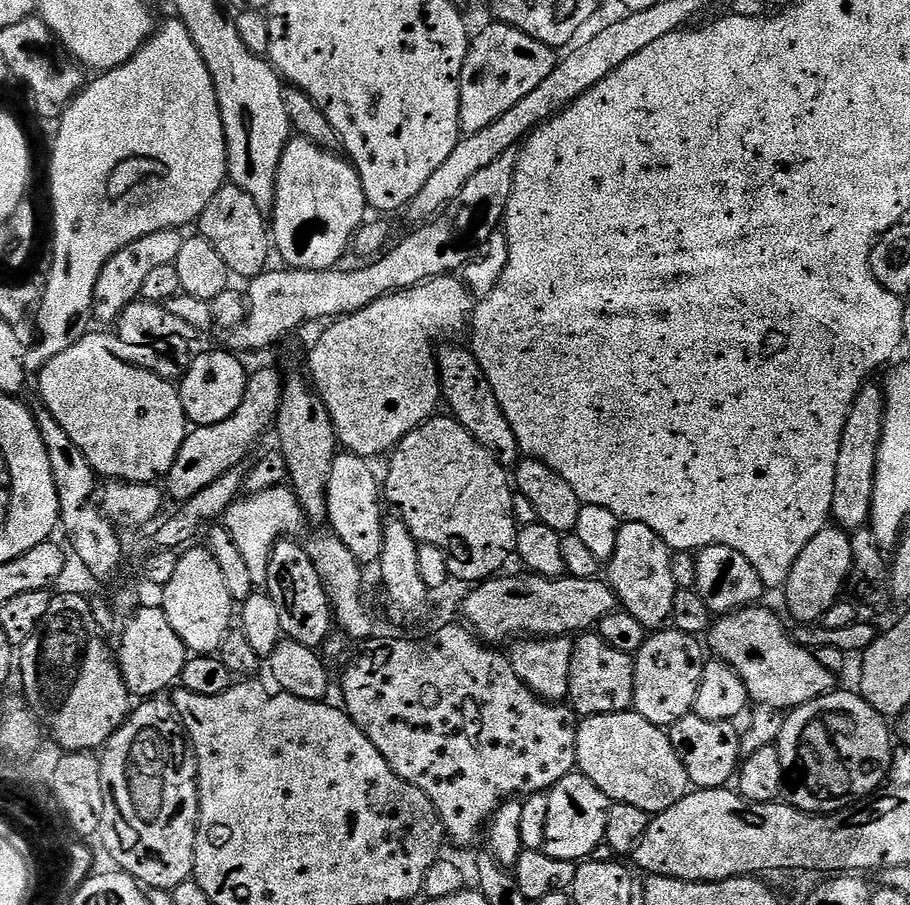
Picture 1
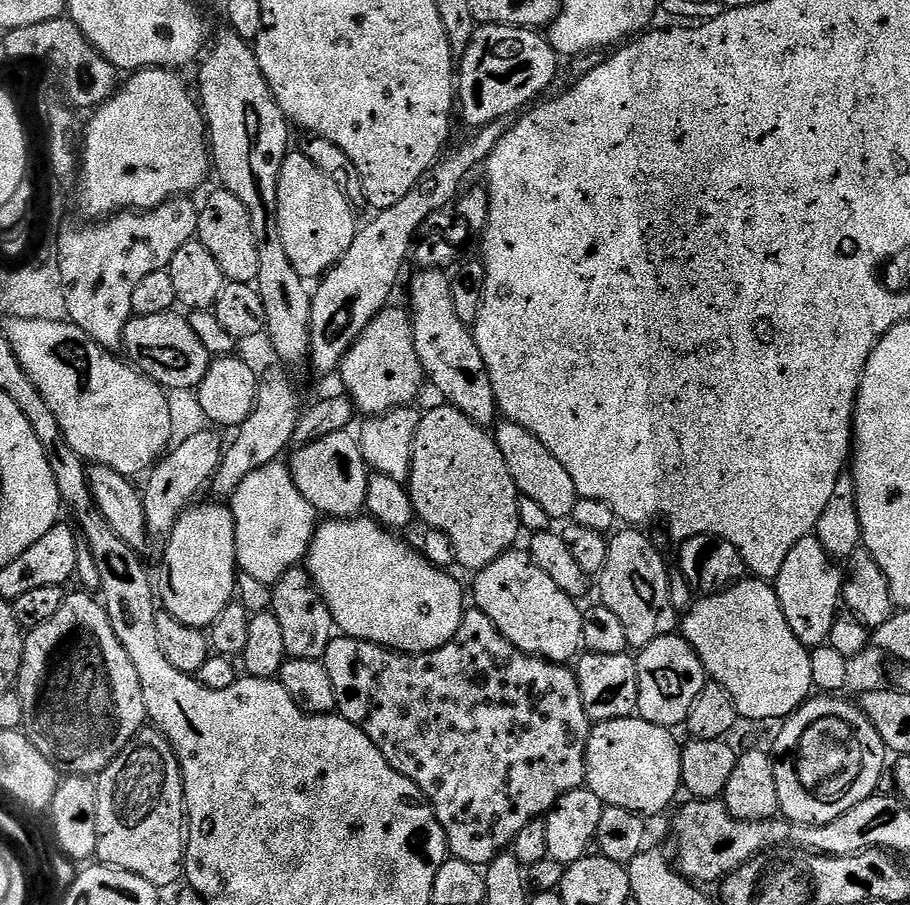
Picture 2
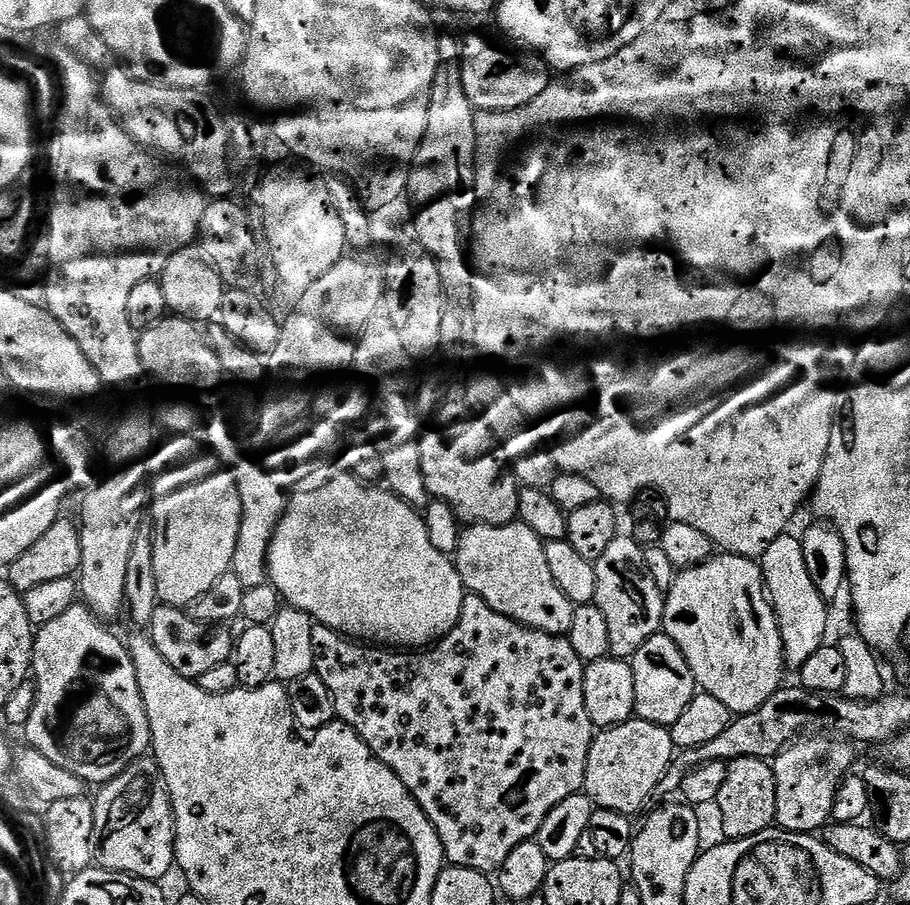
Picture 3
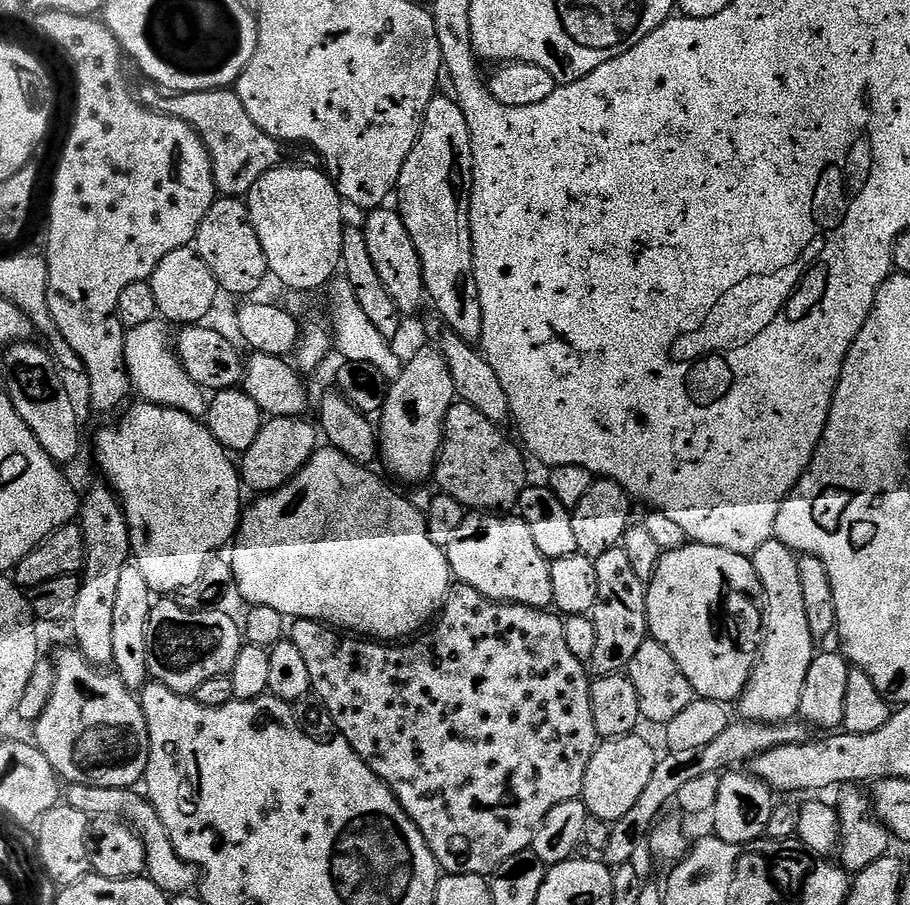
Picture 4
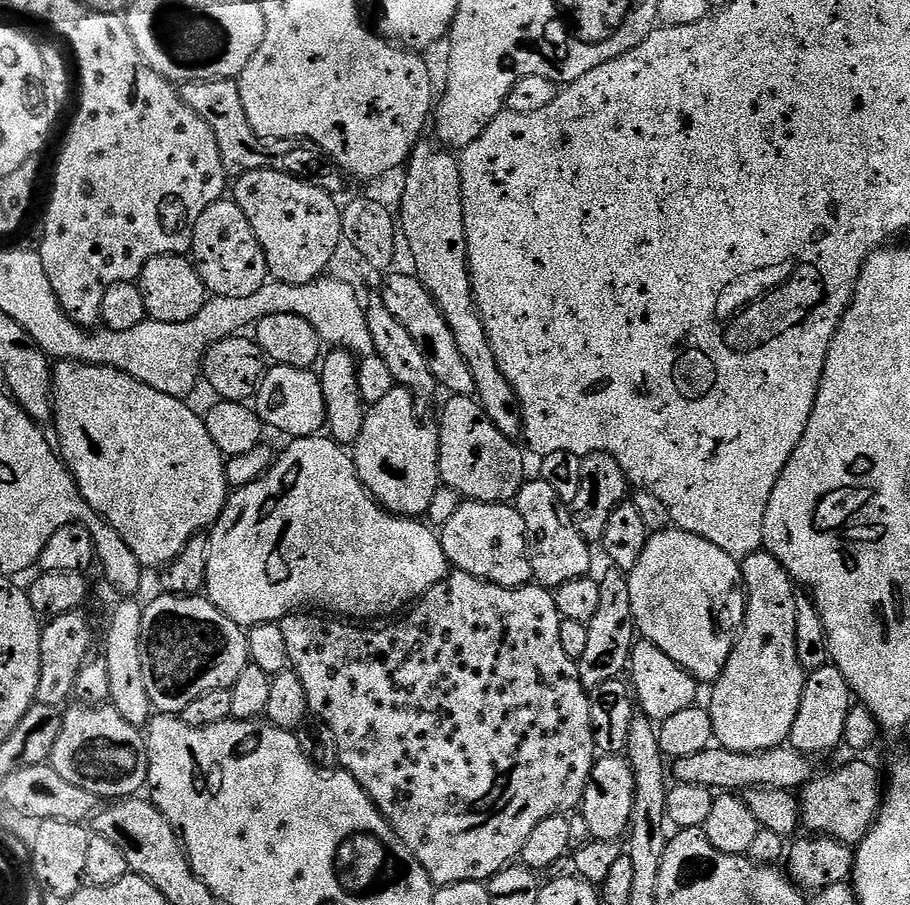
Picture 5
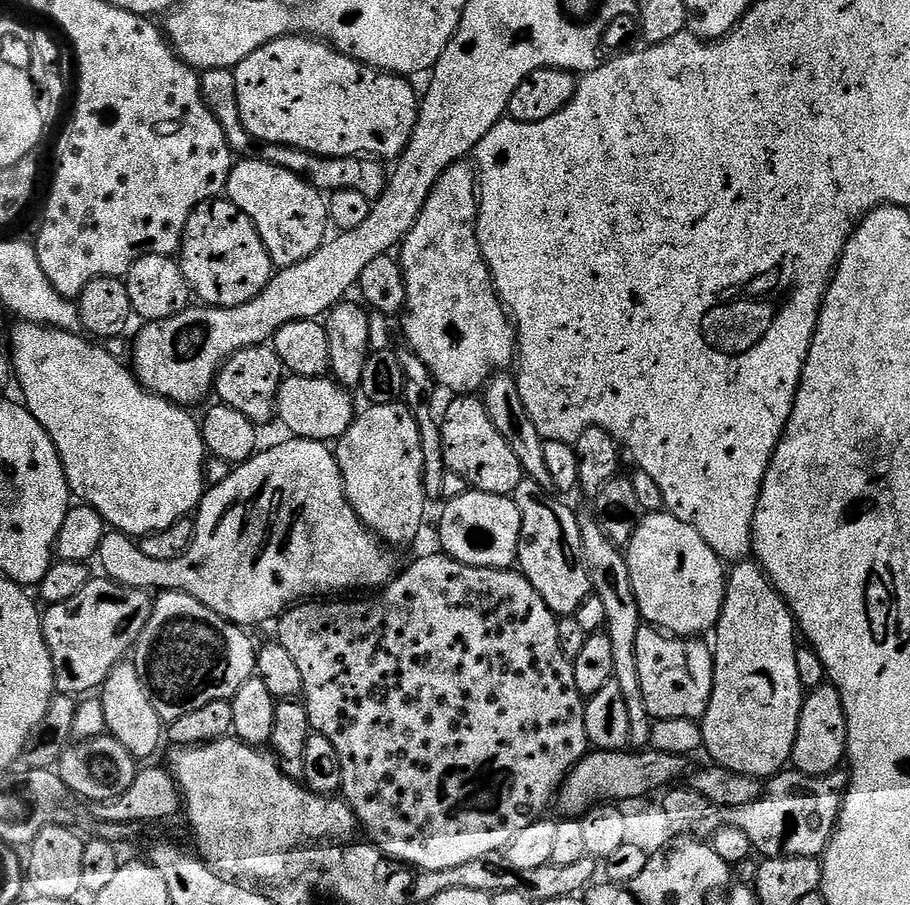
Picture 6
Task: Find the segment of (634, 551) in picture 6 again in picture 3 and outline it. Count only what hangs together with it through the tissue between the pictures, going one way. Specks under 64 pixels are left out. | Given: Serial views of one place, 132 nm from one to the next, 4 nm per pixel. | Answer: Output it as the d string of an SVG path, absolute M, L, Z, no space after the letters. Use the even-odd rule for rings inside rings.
M716 554L704 564L677 571L676 580L664 597L662 632L670 637L678 650L682 650L682 658L686 658L686 666L690 666L694 674L697 689L718 698L718 702L736 716L758 710L758 706L765 704L785 683L786 665L780 627L776 611L768 603L764 575L755 559Z

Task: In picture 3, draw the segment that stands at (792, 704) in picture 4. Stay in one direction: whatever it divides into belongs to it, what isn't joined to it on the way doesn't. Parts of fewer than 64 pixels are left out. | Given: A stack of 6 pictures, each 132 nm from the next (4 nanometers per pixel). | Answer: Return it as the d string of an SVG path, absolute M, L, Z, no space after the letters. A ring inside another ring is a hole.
M785 534L774 538L766 546L758 563L764 575L764 586L768 593L768 603L776 611L776 621L780 627L780 637L784 647L784 662L789 669L798 670L819 648L825 647L828 636L829 601L818 594L810 573L806 570L806 557L802 555L801 537Z

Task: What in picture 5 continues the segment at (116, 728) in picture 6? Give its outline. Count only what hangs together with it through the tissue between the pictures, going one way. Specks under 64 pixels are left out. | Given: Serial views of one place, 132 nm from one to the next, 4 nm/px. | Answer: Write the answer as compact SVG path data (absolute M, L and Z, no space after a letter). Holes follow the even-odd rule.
M124 598L108 620L108 637L104 640L102 658L110 670L110 700L126 719L137 726L149 723L154 709L148 701L146 678L142 674L142 614L144 604L136 598Z

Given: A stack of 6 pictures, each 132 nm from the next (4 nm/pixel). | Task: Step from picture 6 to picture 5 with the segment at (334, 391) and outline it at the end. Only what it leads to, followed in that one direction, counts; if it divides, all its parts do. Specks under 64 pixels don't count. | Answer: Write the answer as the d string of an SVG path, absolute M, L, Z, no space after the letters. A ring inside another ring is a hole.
M272 364L260 379L260 388L254 397L256 413L269 429L281 432L287 438L315 436L325 431L326 398L322 394L322 382L315 371L295 368L285 364Z

